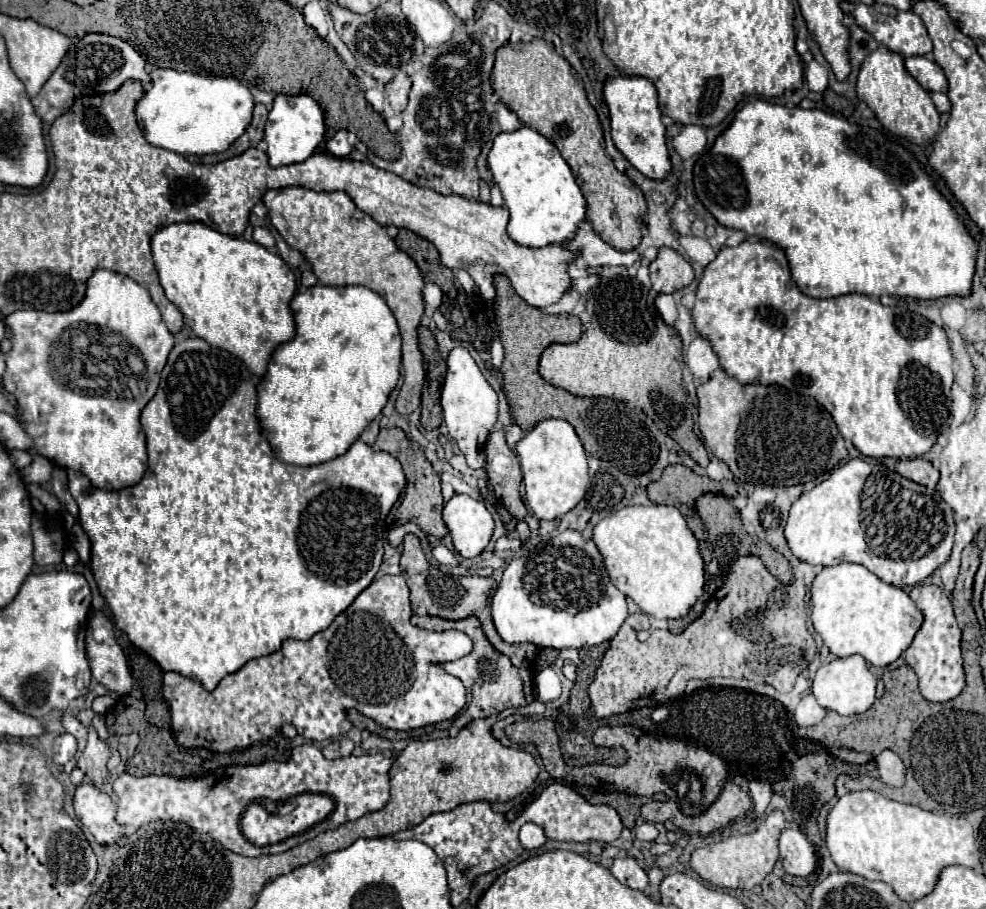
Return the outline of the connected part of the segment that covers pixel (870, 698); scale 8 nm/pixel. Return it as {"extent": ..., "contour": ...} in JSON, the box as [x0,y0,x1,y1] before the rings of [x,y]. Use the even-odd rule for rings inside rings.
{"extent":[812,655,876,715],"contour":[[[852,655],[846,659],[834,659],[822,665],[812,681],[812,693],[816,701],[840,715],[856,715],[864,713],[876,699],[876,677],[870,673],[868,663],[862,655]]]}

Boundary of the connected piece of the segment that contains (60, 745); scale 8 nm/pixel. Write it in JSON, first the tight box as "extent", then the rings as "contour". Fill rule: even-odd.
{"extent":[52,733,76,765],"contour":[[[62,733],[54,739],[54,745],[52,745],[52,759],[56,765],[64,765],[66,761],[70,761],[76,753],[76,739],[70,735],[70,733]]]}

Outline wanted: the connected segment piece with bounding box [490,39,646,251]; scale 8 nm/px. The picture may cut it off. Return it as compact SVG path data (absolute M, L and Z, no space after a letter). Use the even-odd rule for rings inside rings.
M532 39L528 43L520 41L520 43L502 45L496 51L496 63L494 63L490 79L492 79L492 89L500 97L500 101L508 109L512 109L522 123L526 123L528 127L534 127L540 135L546 135L546 139L550 139L560 149L562 157L570 165L570 169L576 177L576 183L580 185L580 191L586 199L586 221L590 221L594 231L614 249L630 251L630 249L638 247L638 243L642 239L640 227L642 227L644 215L646 215L646 199L644 199L642 191L638 187L634 187L634 183L624 173L620 173L614 167L612 159L606 155L604 135L602 135L598 115L596 115L594 107L588 103L584 83L582 83L580 75L574 71L574 67L562 55L556 53L554 45L550 45L544 39Z

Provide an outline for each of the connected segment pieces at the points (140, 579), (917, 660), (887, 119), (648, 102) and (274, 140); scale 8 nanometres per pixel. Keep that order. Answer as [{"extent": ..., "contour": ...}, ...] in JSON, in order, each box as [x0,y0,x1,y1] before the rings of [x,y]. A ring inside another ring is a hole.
[{"extent":[66,337,406,691],"contour":[[[190,337],[174,345],[162,371],[160,387],[142,409],[140,423],[146,433],[148,469],[136,485],[118,491],[106,491],[92,487],[90,479],[74,469],[66,469],[66,473],[68,491],[80,507],[80,525],[92,543],[90,567],[100,593],[104,595],[114,615],[114,623],[130,637],[130,641],[138,649],[146,651],[152,659],[156,659],[164,671],[176,671],[200,683],[204,689],[212,691],[224,675],[242,669],[250,659],[276,651],[282,645],[282,639],[292,637],[306,641],[314,633],[326,629],[334,621],[334,617],[342,613],[358,597],[358,593],[372,583],[374,575],[380,569],[386,545],[384,519],[392,505],[398,501],[402,489],[406,487],[402,465],[390,453],[372,451],[372,447],[368,447],[364,441],[354,441],[344,455],[320,465],[298,467],[278,461],[272,453],[270,443],[264,439],[256,419],[256,377],[248,371],[242,359],[224,349],[208,345],[204,339],[198,337]]]},{"extent":[904,585,964,703],"contour":[[[916,585],[910,591],[912,601],[924,615],[924,623],[918,629],[914,641],[904,651],[906,663],[916,671],[920,679],[920,693],[932,703],[946,703],[958,697],[964,689],[964,669],[960,653],[960,627],[956,623],[952,603],[946,593],[936,585]]]},{"extent":[856,45,940,147],"contour":[[[880,45],[864,59],[858,75],[856,93],[858,99],[874,111],[880,125],[892,135],[904,137],[910,143],[926,147],[940,131],[940,113],[936,111],[930,93],[922,89],[920,83],[904,69],[904,57],[886,49],[884,45]]]},{"extent":[604,73,670,179],"contour":[[[618,73],[608,77],[604,83],[604,101],[610,111],[610,131],[616,149],[646,177],[664,179],[670,173],[670,157],[666,147],[666,127],[658,109],[658,93],[652,81],[646,77]],[[636,137],[642,137],[642,143],[636,143]]]},{"extent":[264,95,324,167],"contour":[[[276,95],[272,109],[268,111],[264,141],[268,143],[266,155],[270,167],[306,161],[324,141],[324,113],[320,105],[308,95]]]}]

